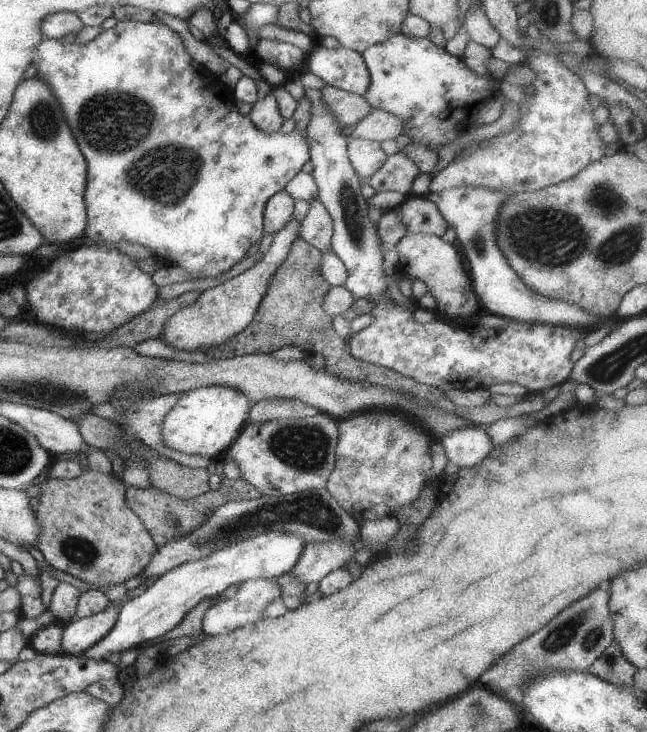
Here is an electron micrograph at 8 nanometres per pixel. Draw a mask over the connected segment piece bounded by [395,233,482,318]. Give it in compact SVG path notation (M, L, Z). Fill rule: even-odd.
M419 233L406 235L396 244L399 256L406 258L402 270L408 273L408 277L421 280L428 291L434 296L437 303L437 313L456 317L467 317L482 310L479 297L473 290L470 274L461 249L457 244L447 242L435 235Z

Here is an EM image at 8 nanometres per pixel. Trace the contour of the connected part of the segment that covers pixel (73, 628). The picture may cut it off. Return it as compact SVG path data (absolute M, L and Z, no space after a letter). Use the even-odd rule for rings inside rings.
M117 602L110 603L109 608L102 613L90 617L83 617L78 621L72 620L72 622L68 623L63 628L63 634L61 637L62 653L71 656L84 655L92 646L95 646L102 638L105 638L114 627L119 616L120 610L118 609L118 606L113 606L114 603Z

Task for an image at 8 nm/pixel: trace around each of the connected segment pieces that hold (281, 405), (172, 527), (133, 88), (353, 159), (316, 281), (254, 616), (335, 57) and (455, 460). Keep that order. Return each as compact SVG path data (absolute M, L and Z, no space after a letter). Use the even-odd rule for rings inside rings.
M277 399L264 401L252 405L248 412L247 419L249 422L254 421L272 421L280 418L303 418L314 417L319 411L312 406L307 406L297 399Z
M242 478L238 480L222 479L218 489L211 489L205 494L184 501L162 493L150 486L148 489L138 489L129 486L125 500L127 506L140 518L143 526L149 531L157 549L164 544L176 541L198 529L206 520L224 504L231 501L251 500L261 496L261 493Z
M118 21L114 28L102 32L86 44L78 44L75 40L66 42L64 39L44 37L35 47L31 64L38 71L38 78L48 86L53 98L59 103L66 123L70 126L88 164L85 193L88 225L85 239L96 244L111 245L120 241L140 244L150 248L156 260L162 264L180 268L190 280L221 278L224 273L236 266L248 254L250 247L257 240L263 239L263 213L266 202L269 202L274 194L285 189L288 182L302 171L306 162L311 160L307 132L298 131L296 128L290 134L284 134L280 130L272 133L259 130L250 116L239 112L232 91L221 82L219 76L197 64L185 50L181 37L162 23ZM152 150L154 150L154 162L140 162Z
M352 139L347 144L347 152L349 162L360 180L369 180L387 160L387 155L378 141Z
M298 236L291 245L288 257L276 270L252 322L222 345L210 347L204 353L211 358L228 359L246 354L272 354L291 345L299 347L306 354L322 353L328 344L338 342L332 338L336 336L333 319L326 316L321 308L324 296L332 287L321 274L321 254L318 248Z
M278 578L249 579L241 584L238 592L230 600L222 599L206 610L202 631L206 635L228 635L244 626L258 623L265 616L266 607L283 595Z
M319 45L318 48L314 48L306 54L302 68L308 73L316 75L327 86L356 95L364 95L371 84L371 77L364 58L357 51L345 47L335 50Z
M474 425L446 436L441 448L447 453L447 458L453 467L462 470L479 464L494 446L487 434L486 426Z

